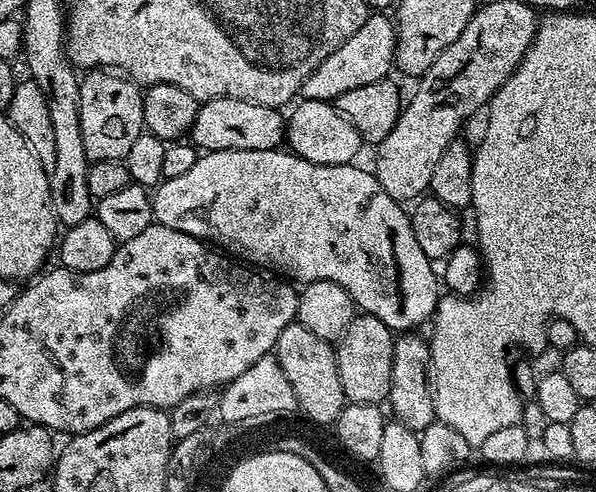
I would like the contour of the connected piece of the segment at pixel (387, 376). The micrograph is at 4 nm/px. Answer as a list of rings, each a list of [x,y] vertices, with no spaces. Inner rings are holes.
[[[356,313],[355,319],[345,328],[335,346],[337,372],[341,376],[343,397],[347,402],[357,404],[383,404],[387,402],[387,393],[391,387],[391,369],[393,368],[393,331],[377,316]]]

